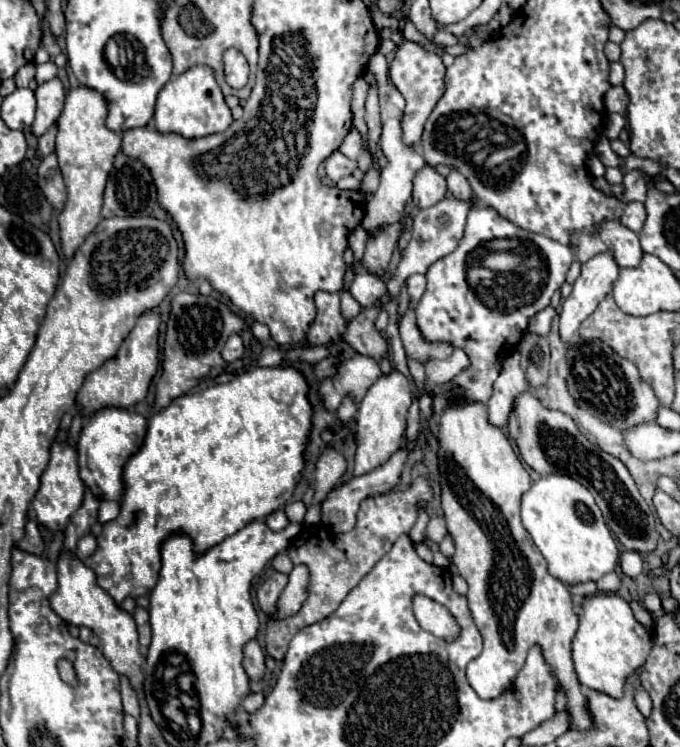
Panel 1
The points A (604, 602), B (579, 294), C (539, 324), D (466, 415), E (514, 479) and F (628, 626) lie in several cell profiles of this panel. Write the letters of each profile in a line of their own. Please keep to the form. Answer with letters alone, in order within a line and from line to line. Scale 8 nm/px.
A F
B
C
D E

